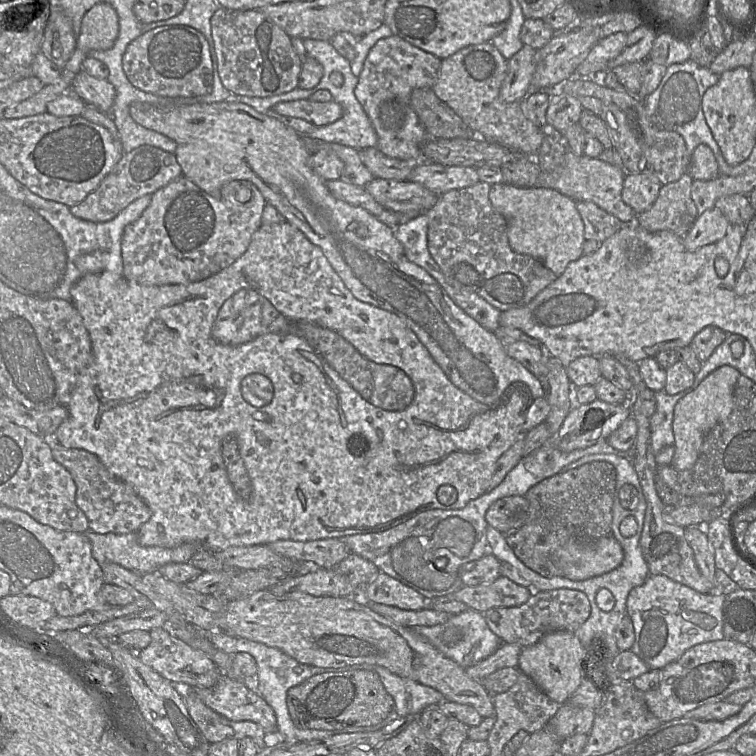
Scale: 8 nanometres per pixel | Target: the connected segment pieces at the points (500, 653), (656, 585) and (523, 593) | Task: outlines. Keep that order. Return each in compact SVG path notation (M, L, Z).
M503 643L492 655L466 668L466 673L472 679L482 682L501 668L517 667L522 649L519 645Z
M650 574L645 583L632 589L626 602L626 615L633 623L635 642L631 651L637 655L649 669L663 669L666 665L678 660L691 647L724 639L723 603L726 596L721 593L699 593L680 584L667 576Z
M505 576L489 584L462 586L452 596L481 613L496 607L516 607L528 601L532 588L523 587Z

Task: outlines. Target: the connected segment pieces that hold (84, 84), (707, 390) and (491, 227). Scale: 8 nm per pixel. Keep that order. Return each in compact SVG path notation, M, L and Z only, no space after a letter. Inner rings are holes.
M81 70L75 77L71 91L86 104L110 114L115 102L116 90L108 79L98 79Z
M721 366L708 374L700 384L683 396L675 405L673 433L675 453L671 466L677 470L691 469L698 460L706 434L724 421L733 408L733 395L741 373L732 366Z
M478 182L469 187L450 190L439 196L437 203L426 212L427 248L450 285L476 293L502 312L525 306L556 280L557 276L540 261L511 249L507 236L507 221L493 208L489 199L490 189L489 183Z

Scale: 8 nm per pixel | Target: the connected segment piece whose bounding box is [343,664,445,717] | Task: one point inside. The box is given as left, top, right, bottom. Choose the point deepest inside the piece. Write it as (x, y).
(411, 698)

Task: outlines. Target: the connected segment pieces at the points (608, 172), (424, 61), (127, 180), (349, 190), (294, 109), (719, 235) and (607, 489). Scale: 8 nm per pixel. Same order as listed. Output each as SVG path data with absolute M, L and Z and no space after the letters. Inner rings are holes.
M568 150L562 164L553 172L541 171L535 187L551 188L578 201L590 201L619 219L623 224L635 222L636 213L622 199L622 189L626 172L623 167L607 163L598 158L577 156Z
M396 35L378 40L370 49L355 87L354 94L369 117L376 131L376 148L386 156L406 161L423 162L420 159L422 144L429 138L410 104L411 92L416 88L432 88L441 66L441 59Z
M142 145L124 153L96 190L82 202L70 208L77 218L101 223L114 219L123 209L136 199L166 186L182 175L182 169L173 153L163 151L150 145Z
M342 179L326 181L326 185L335 198L364 208L376 217L386 209L369 194L365 187L348 183Z
M300 99L280 102L274 106L274 110L284 116L304 119L316 127L331 124L343 114L342 106L333 100L319 102Z
M716 207L698 215L688 233L682 238L689 251L712 244L722 239L730 225L728 219Z
M598 460L540 481L525 494L530 505L529 521L506 535L508 545L528 568L541 576L563 577L561 569L552 561L552 555L558 548L570 538L590 541L611 534L616 479L615 467Z

